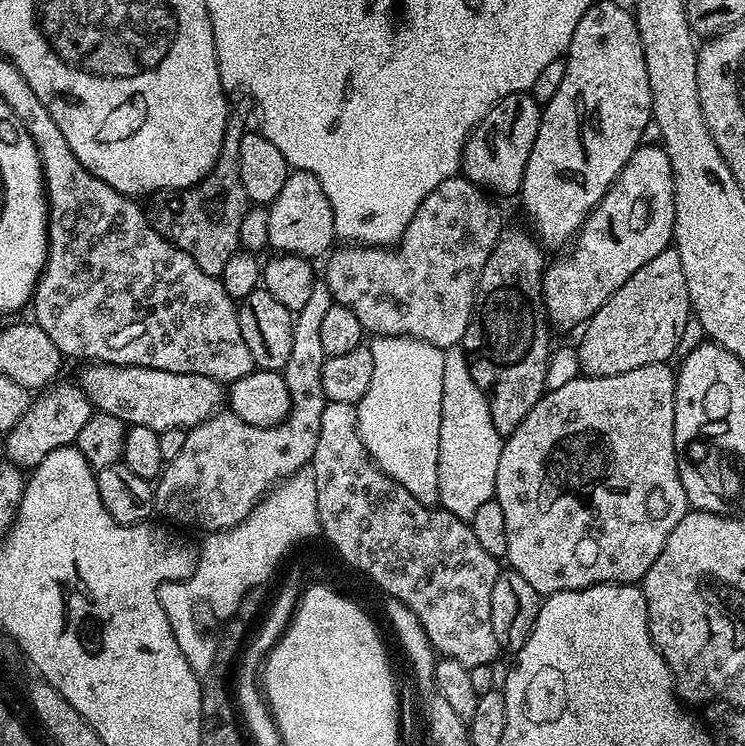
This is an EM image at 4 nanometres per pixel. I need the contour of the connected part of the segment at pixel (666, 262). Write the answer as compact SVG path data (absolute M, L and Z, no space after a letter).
M670 246L666 250L662 250L662 254L658 254L658 258L646 262L646 266L642 266L642 270L638 270L632 275L632 277L588 319L588 323L583 325L582 333L584 332L584 337L581 338L580 344L578 343L581 373L585 376L613 376L614 374L626 374L626 370L638 370L638 366L650 366L651 364L662 364L671 361L671 356L673 355L675 357L677 355L680 347L680 339L682 338L682 330L686 330L686 322L692 315L692 303L690 302L688 291L686 290L686 274L682 274L682 258L678 258L675 247Z

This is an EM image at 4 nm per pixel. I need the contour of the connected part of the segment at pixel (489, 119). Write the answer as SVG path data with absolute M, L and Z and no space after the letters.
M528 92L510 94L499 100L486 114L486 118L482 118L482 122L478 122L476 129L468 135L464 147L462 175L471 184L476 184L497 197L515 197L522 186L534 138L538 138L541 111L541 105Z

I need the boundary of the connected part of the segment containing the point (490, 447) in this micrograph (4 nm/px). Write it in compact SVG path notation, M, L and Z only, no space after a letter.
M461 345L445 349L443 358L442 421L439 427L439 505L471 521L478 506L495 497L503 437L489 414L488 398L473 381Z

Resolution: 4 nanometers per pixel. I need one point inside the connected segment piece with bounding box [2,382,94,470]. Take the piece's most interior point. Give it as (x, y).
(54, 420)

